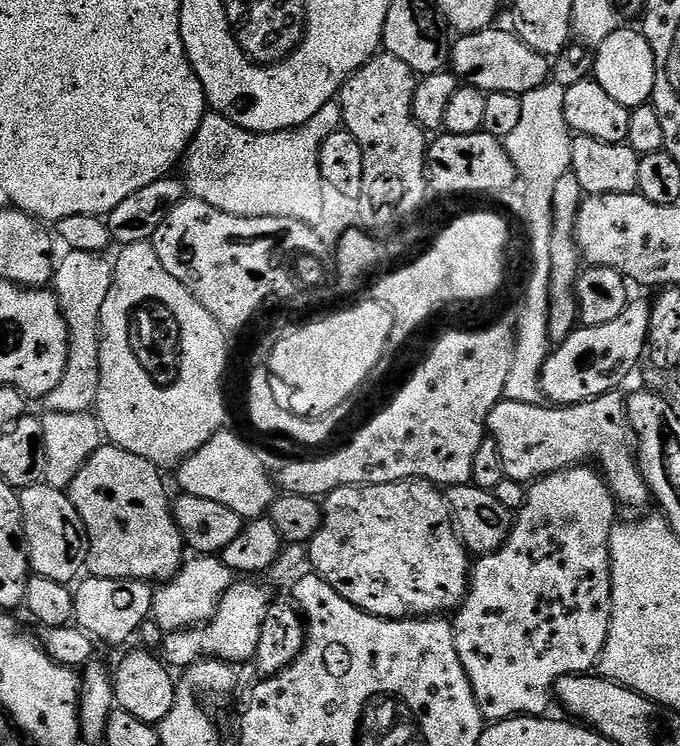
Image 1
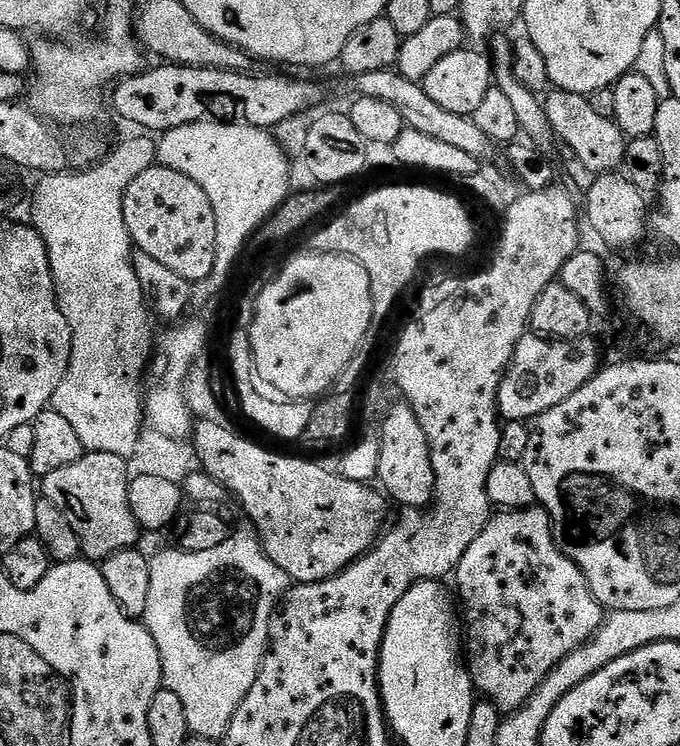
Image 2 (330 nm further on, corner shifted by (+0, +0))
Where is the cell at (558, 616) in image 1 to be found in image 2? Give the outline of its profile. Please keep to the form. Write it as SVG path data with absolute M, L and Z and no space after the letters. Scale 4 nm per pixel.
M529 506L519 510L504 510L493 515L488 524L474 538L474 542L470 542L470 550L466 550L466 554L462 554L460 565L457 566L454 573L455 580L457 586L460 587L460 596L464 599L462 616L466 621L466 663L468 673L472 675L475 691L495 702L500 707L501 713L504 714L511 714L517 708L521 708L535 694L538 686L542 686L542 682L552 673L552 670L560 665L562 658L566 658L578 646L586 643L600 629L600 625L606 619L606 609L603 604L598 603L594 598L594 594L584 577L584 571L569 556L563 556L560 553L560 548L552 537L552 523L548 513L539 506Z

